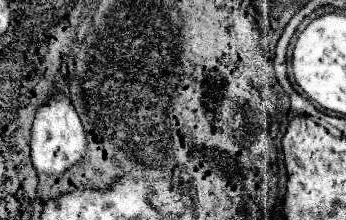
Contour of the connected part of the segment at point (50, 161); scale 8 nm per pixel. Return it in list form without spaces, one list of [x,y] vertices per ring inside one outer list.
[[[52,94],[46,104],[36,110],[30,138],[30,154],[34,168],[44,174],[62,174],[74,162],[82,160],[86,150],[86,134],[82,122],[72,106],[72,102],[64,94]]]

